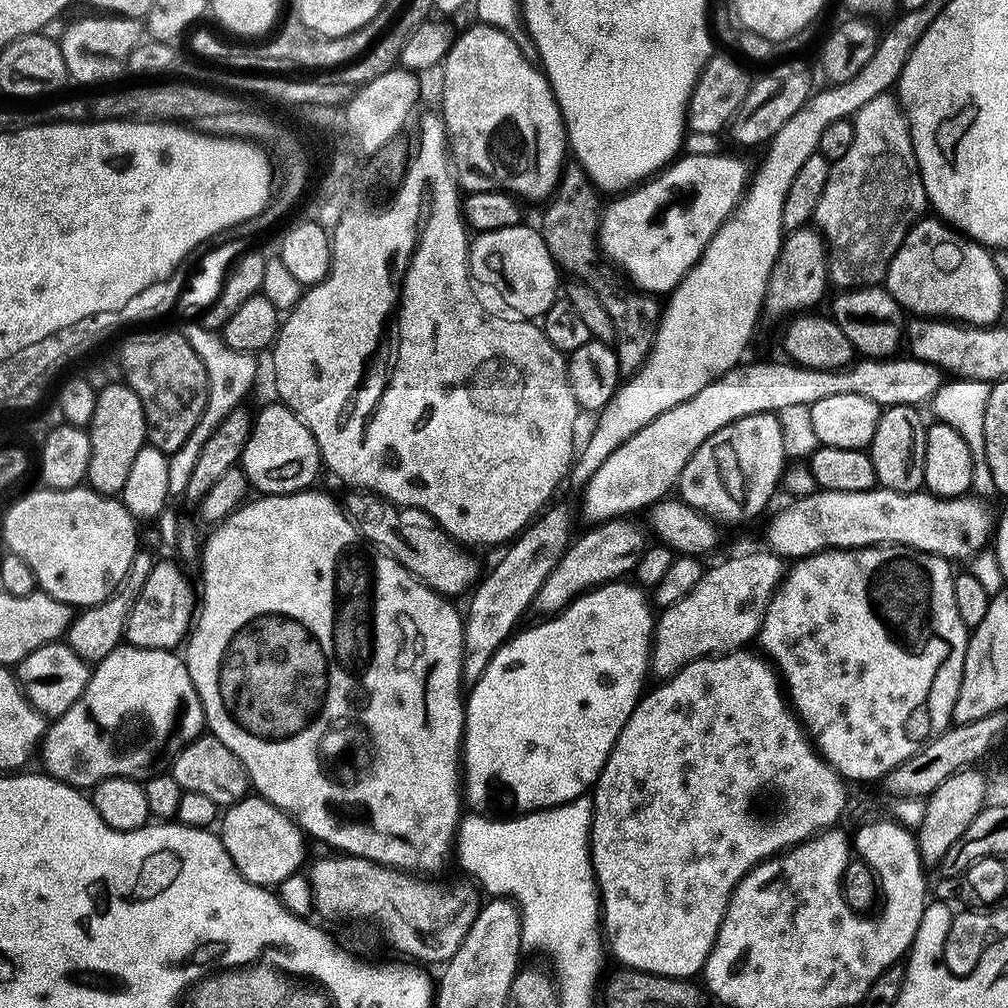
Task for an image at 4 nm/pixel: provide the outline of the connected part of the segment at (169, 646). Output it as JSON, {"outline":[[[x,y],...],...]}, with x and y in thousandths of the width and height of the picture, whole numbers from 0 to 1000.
{"outline":[[[156,558],[149,573],[145,573],[145,581],[141,581],[137,597],[133,597],[127,618],[125,635],[130,642],[169,647],[178,644],[178,639],[180,642],[188,634],[196,611],[196,587],[190,584],[186,569],[182,567],[184,564],[175,560]]]}

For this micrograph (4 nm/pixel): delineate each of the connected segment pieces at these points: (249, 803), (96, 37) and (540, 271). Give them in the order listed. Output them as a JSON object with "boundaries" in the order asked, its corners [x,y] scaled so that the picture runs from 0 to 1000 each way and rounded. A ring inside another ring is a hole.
{"boundaries":[[[[247,788],[221,807],[216,828],[222,834],[224,843],[240,871],[258,881],[277,882],[279,877],[283,877],[307,856],[307,830],[303,829],[287,810],[276,804],[276,800],[253,788]]],[[[103,14],[98,17],[100,20],[79,20],[76,24],[68,23],[64,30],[63,39],[59,42],[60,49],[62,50],[62,58],[65,58],[65,69],[67,70],[68,76],[72,80],[75,79],[79,83],[103,83],[99,85],[107,85],[110,79],[115,79],[122,72],[124,73],[125,68],[127,66],[127,59],[130,54],[133,53],[135,47],[137,47],[141,43],[141,24],[138,20],[125,20],[122,18],[112,18],[110,15]]],[[[515,222],[509,226],[489,225],[469,239],[470,263],[466,273],[473,283],[481,282],[505,311],[529,319],[540,315],[558,290],[557,267],[550,260],[535,225]]]]}

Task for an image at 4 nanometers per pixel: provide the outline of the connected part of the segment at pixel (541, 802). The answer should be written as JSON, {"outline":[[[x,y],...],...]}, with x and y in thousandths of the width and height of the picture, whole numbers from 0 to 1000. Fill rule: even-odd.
{"outline":[[[612,577],[579,588],[563,602],[563,607],[541,614],[539,617],[532,617],[536,619],[530,620],[529,623],[521,622],[513,626],[504,638],[496,642],[494,649],[490,649],[486,661],[482,661],[482,669],[478,669],[478,673],[467,684],[462,694],[458,786],[462,791],[463,801],[465,798],[468,801],[465,803],[469,807],[483,807],[484,801],[512,802],[508,804],[516,808],[534,806],[541,802],[555,802],[557,798],[574,795],[582,786],[584,789],[590,783],[621,716],[625,716],[625,708],[629,708],[631,699],[639,693],[641,684],[644,682],[642,679],[647,666],[647,637],[651,634],[652,616],[648,596],[640,584],[627,577]]]}

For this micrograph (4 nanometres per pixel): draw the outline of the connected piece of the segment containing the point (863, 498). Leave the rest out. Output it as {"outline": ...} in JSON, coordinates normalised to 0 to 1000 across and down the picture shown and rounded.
{"outline":[[[870,484],[855,490],[836,491],[833,488],[816,486],[795,493],[786,502],[776,507],[762,526],[761,543],[774,555],[793,558],[800,553],[810,552],[819,547],[845,547],[865,543],[897,543],[904,547],[933,552],[941,558],[957,556],[962,558],[972,552],[983,541],[988,528],[988,516],[975,501],[973,495],[959,492],[948,496],[934,496],[922,488],[895,491],[890,487]]]}

